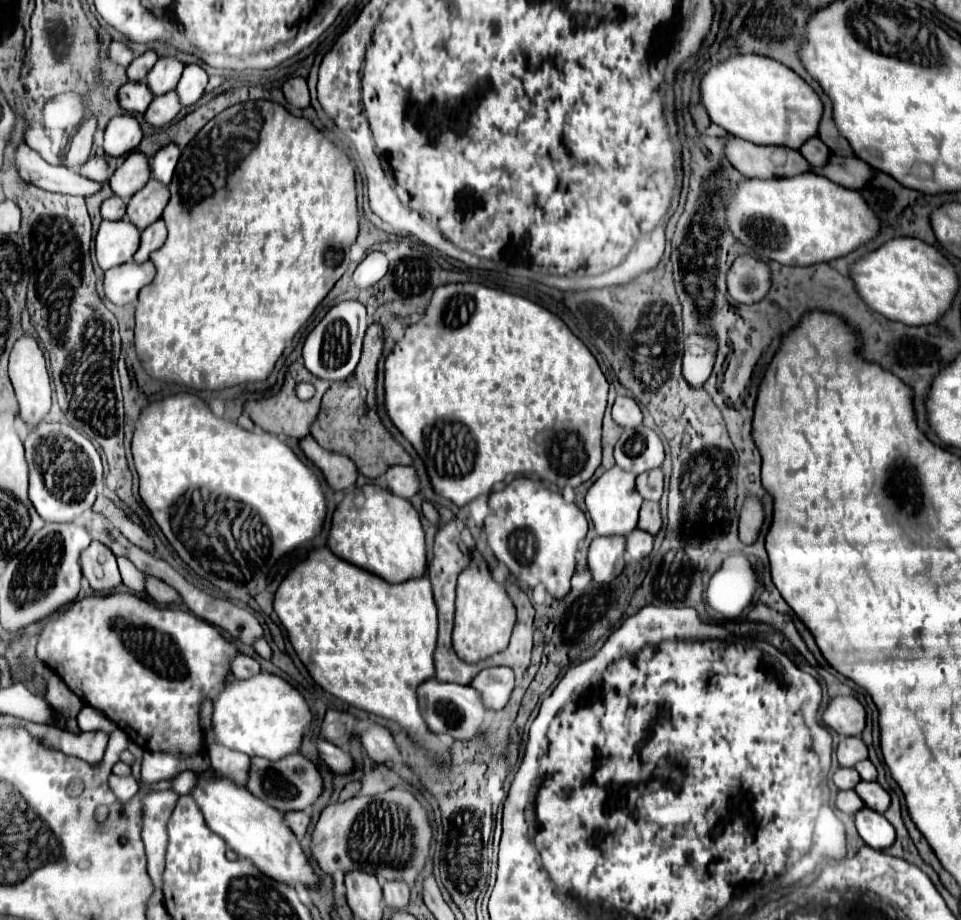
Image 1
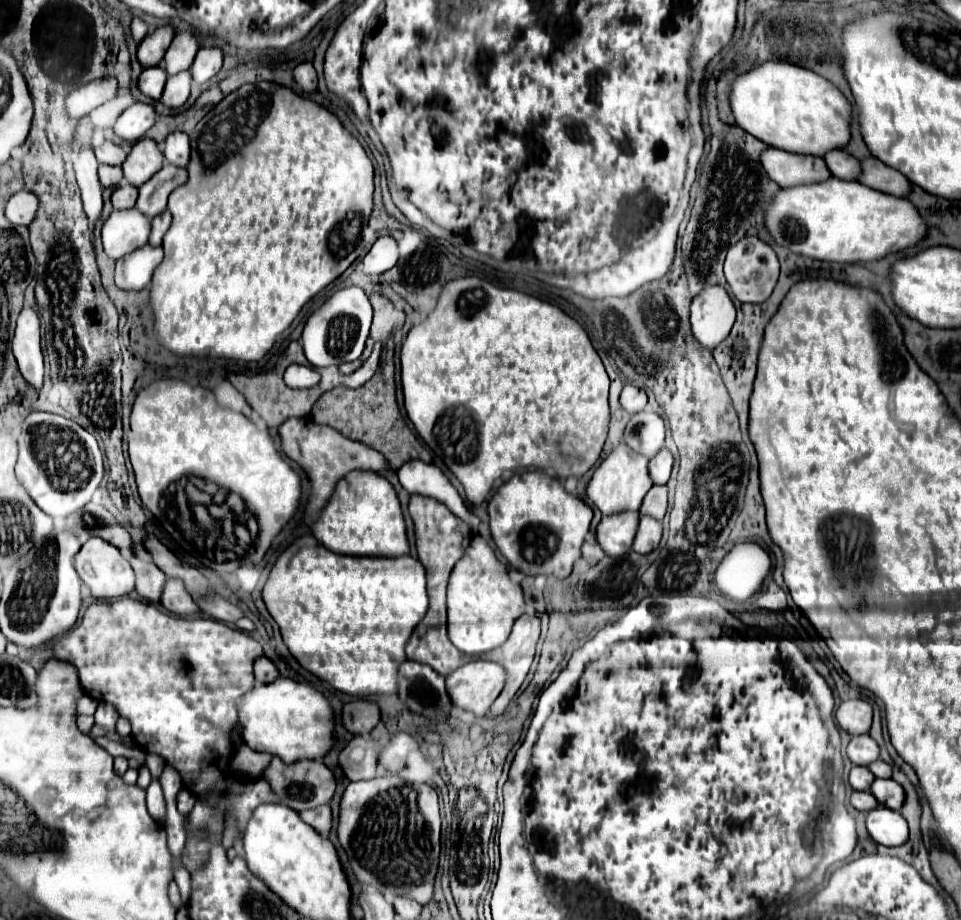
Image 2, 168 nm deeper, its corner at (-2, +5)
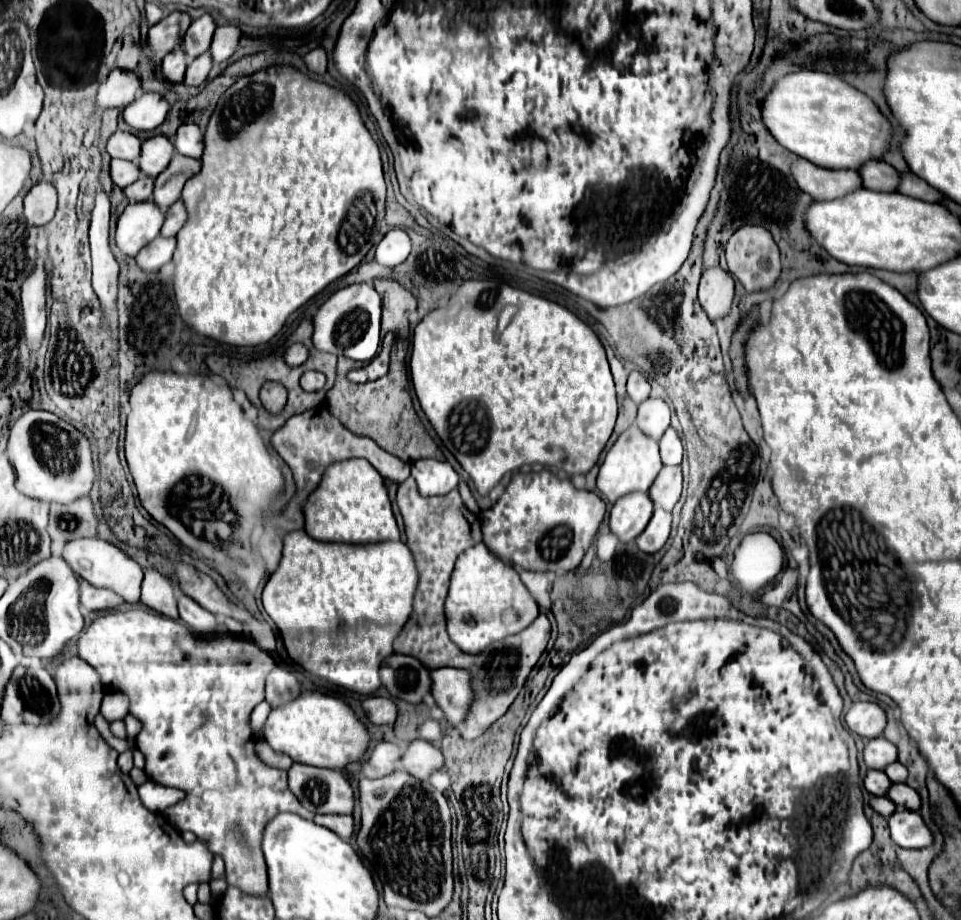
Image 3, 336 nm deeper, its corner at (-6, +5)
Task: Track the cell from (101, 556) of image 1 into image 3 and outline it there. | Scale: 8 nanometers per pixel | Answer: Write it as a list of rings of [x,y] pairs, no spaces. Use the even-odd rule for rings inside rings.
[[[79,538],[79,540],[73,540],[73,542],[65,544],[63,558],[69,562],[73,572],[79,574],[83,580],[91,582],[91,586],[113,590],[125,602],[131,602],[131,604],[139,602],[139,590],[141,590],[141,582],[143,582],[143,568],[129,554],[119,550],[111,542],[101,540],[101,538]]]

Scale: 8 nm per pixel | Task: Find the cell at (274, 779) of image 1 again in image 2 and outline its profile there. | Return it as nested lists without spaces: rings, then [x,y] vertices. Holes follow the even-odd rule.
[[[273,758],[273,762],[263,772],[263,776],[271,784],[271,788],[281,796],[281,802],[297,812],[329,804],[337,788],[333,772],[321,760],[301,760],[301,762],[285,764],[281,758]]]

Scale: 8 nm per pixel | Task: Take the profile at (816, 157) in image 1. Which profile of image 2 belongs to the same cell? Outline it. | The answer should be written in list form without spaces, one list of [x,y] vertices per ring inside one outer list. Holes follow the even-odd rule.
[[[831,150],[825,156],[825,162],[831,170],[831,174],[839,180],[859,180],[861,176],[861,162],[847,154],[845,150]]]

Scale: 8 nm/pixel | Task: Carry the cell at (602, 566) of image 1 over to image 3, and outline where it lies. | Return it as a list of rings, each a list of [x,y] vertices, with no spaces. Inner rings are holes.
[[[627,494],[613,504],[609,512],[609,528],[621,542],[635,542],[651,520],[653,504],[647,494]]]

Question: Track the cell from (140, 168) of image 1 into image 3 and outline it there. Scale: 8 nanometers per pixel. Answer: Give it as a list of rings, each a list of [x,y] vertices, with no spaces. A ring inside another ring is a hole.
[[[151,136],[143,142],[141,146],[141,156],[139,156],[139,168],[145,176],[157,178],[159,172],[163,172],[173,156],[175,148],[169,138],[165,136]]]

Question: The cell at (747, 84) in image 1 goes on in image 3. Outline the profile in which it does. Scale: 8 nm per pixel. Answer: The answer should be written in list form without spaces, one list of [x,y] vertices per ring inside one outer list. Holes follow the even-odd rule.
[[[797,70],[781,76],[761,100],[761,120],[763,124],[767,124],[771,136],[779,144],[783,144],[789,152],[817,166],[833,170],[839,168],[857,170],[857,166],[861,166],[865,160],[877,160],[883,154],[891,134],[889,122],[881,116],[879,108],[865,94],[861,94],[841,78],[819,70]]]

